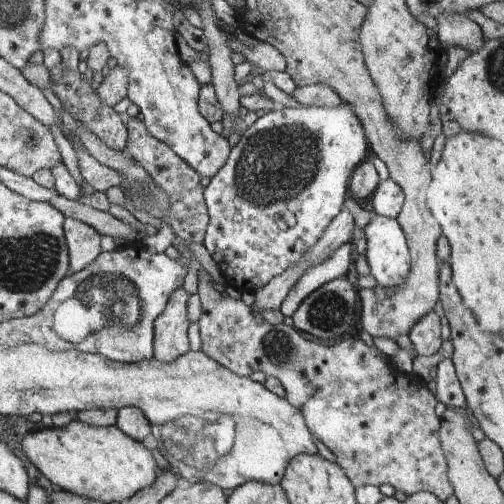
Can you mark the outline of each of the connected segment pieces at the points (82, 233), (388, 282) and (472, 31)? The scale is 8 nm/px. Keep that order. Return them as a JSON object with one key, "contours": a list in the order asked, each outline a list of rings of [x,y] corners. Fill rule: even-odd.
{"contours":[[[[66,217],[63,222],[67,239],[67,250],[70,252],[69,273],[80,272],[100,254],[99,231],[88,223]]],[[[372,216],[370,223],[365,226],[365,236],[367,240],[366,260],[370,266],[370,274],[377,284],[385,289],[398,288],[404,284],[404,280],[410,274],[410,264],[412,264],[406,235],[396,219],[385,216]]],[[[440,14],[435,19],[438,23],[437,37],[444,51],[458,46],[469,53],[478,52],[486,44],[482,28],[467,15]]]]}

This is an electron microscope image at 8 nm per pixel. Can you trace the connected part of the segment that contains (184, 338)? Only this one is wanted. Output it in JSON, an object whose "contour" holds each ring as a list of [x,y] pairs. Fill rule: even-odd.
{"contour":[[[180,286],[172,294],[164,312],[155,321],[155,356],[156,360],[170,364],[176,358],[190,351],[188,344],[188,316],[186,316],[187,290]]]}

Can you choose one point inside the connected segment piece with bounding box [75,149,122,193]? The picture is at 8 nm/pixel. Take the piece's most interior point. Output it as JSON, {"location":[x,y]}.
{"location":[101,178]}

